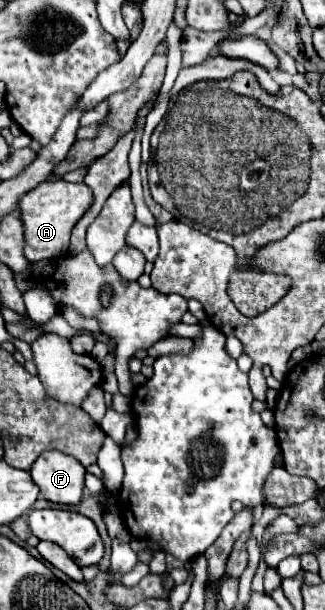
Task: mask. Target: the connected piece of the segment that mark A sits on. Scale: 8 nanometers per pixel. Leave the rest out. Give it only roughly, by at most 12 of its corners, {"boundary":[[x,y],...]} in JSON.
{"boundary":[[43,182],[23,198],[29,262],[67,254],[91,206],[85,184]]}

